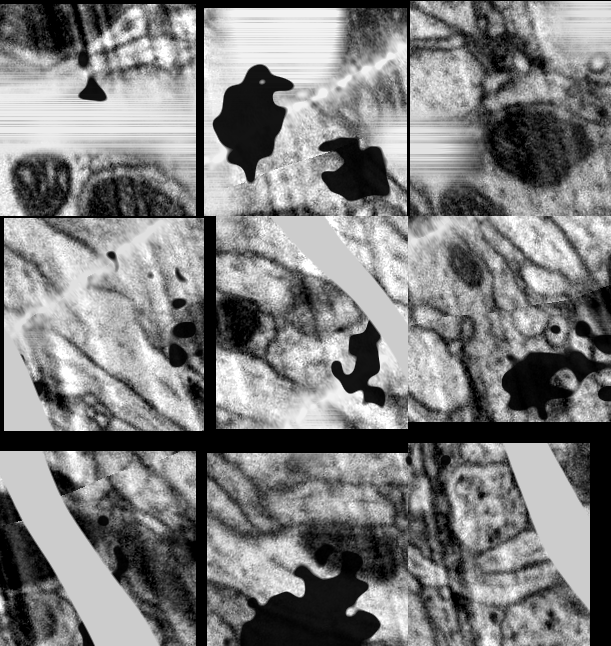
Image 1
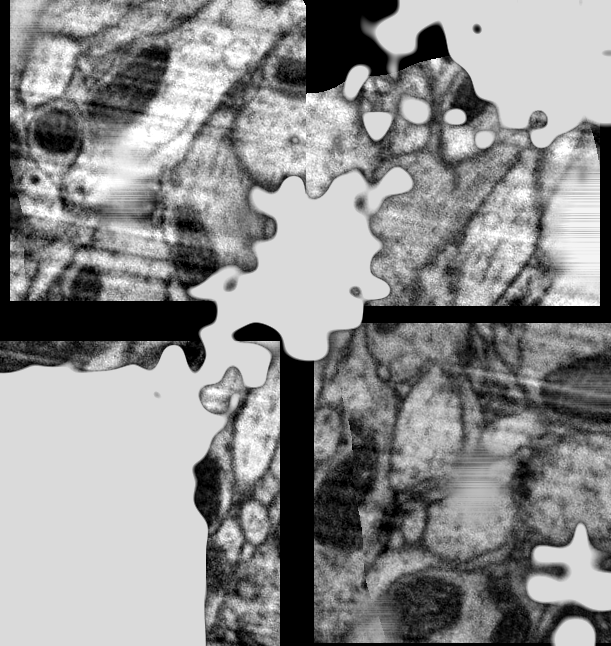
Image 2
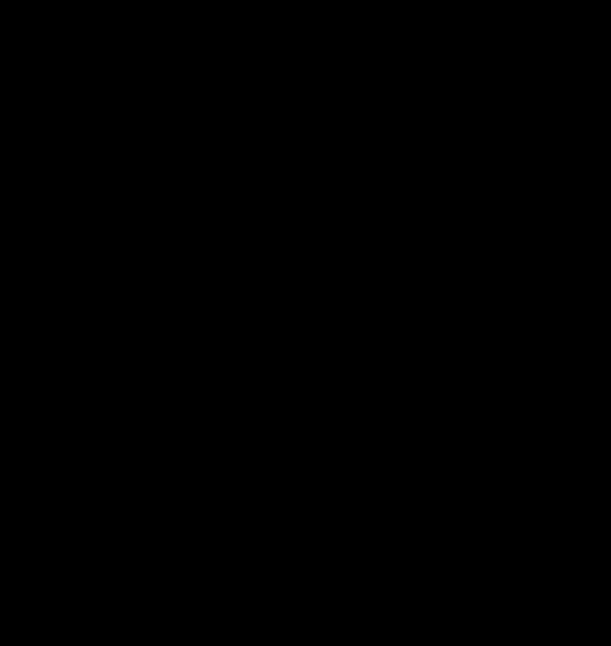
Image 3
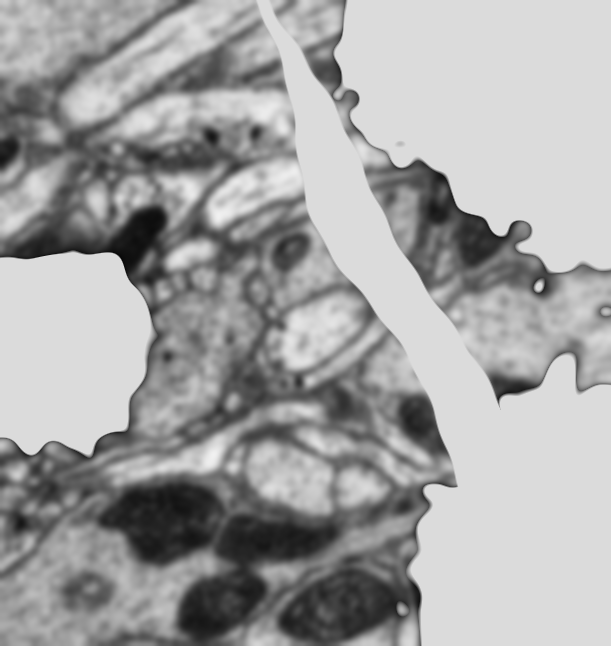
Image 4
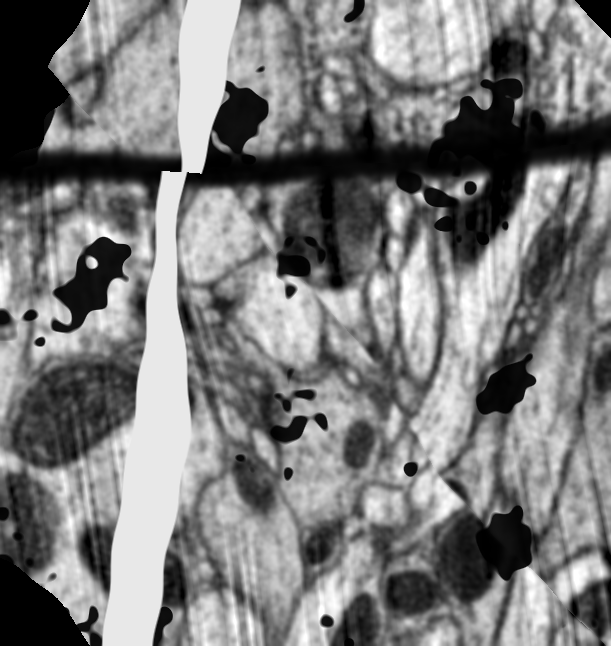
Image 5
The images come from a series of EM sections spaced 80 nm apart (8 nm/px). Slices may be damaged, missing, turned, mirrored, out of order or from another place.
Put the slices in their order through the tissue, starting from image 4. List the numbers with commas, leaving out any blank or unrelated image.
4, 1, 2, 5

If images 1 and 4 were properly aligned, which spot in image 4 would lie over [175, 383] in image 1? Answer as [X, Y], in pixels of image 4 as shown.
[27, 134]

